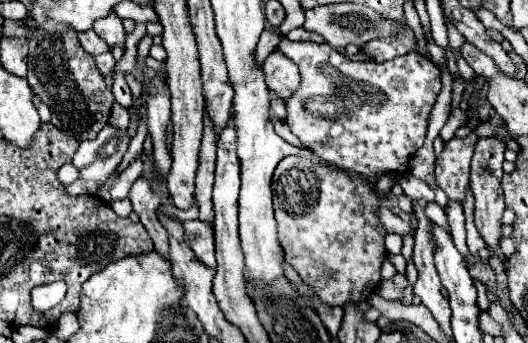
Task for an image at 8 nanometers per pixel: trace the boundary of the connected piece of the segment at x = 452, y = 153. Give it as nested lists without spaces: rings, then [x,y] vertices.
[[[485,122],[469,136],[453,138],[439,154],[437,166],[435,166],[435,180],[449,198],[463,200],[465,188],[469,184],[469,164],[471,164],[475,142],[479,136],[491,136],[491,134],[501,136],[505,142],[511,140],[511,134],[503,124],[497,126],[497,124]]]

